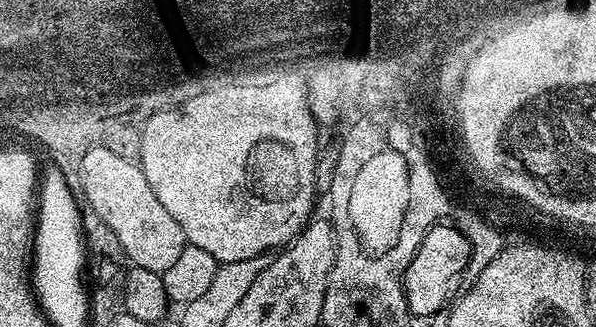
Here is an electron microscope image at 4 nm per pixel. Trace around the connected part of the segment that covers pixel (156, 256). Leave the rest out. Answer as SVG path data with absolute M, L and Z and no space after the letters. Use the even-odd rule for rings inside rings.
M94 146L85 154L77 173L83 187L83 196L94 215L103 219L117 234L123 247L124 257L134 267L164 274L188 245L187 235L179 223L161 206L145 178L142 167L136 161L121 158L113 150Z

